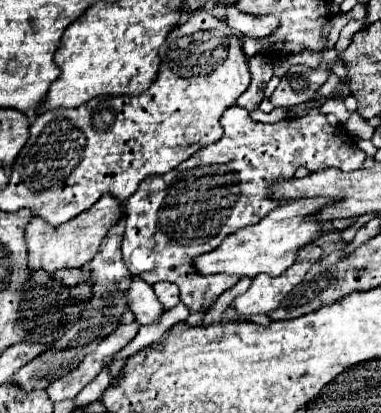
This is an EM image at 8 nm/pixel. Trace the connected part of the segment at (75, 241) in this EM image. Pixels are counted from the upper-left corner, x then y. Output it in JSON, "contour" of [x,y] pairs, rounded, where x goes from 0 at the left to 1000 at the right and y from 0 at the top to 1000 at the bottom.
{"contour":[[[273,472],[252,496],[241,496],[226,516],[210,516],[205,525],[184,530],[168,545],[136,550],[105,535],[105,525],[89,525],[79,545],[68,550],[68,584],[73,584],[73,627],[79,651],[115,651],[115,656],[152,656],[173,646],[220,646],[247,627],[257,613],[257,598],[289,550],[310,540],[310,530],[325,521],[325,496],[294,472]]]}

